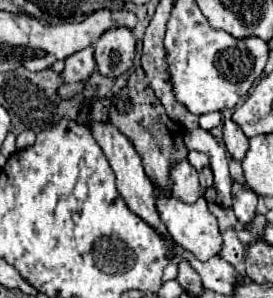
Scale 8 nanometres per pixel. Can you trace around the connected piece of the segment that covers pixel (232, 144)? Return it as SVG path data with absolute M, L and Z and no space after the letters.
M225 120L225 126L223 126L223 144L225 144L227 152L235 160L243 160L247 150L249 150L249 138L243 134L243 130L233 120Z

